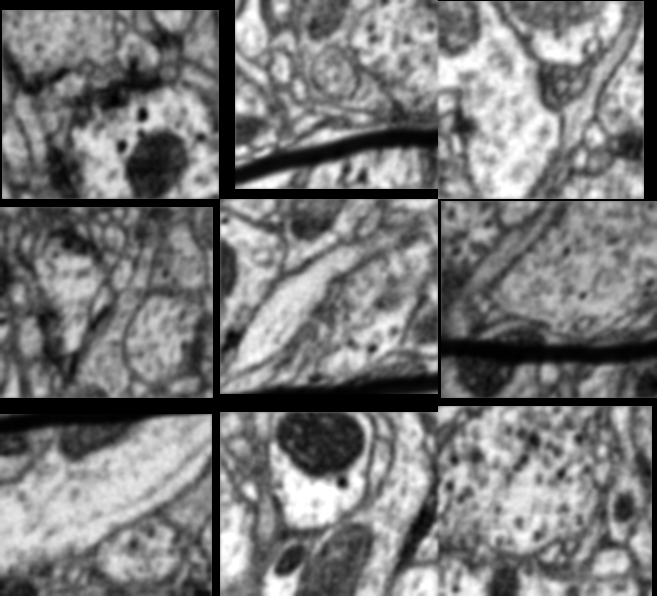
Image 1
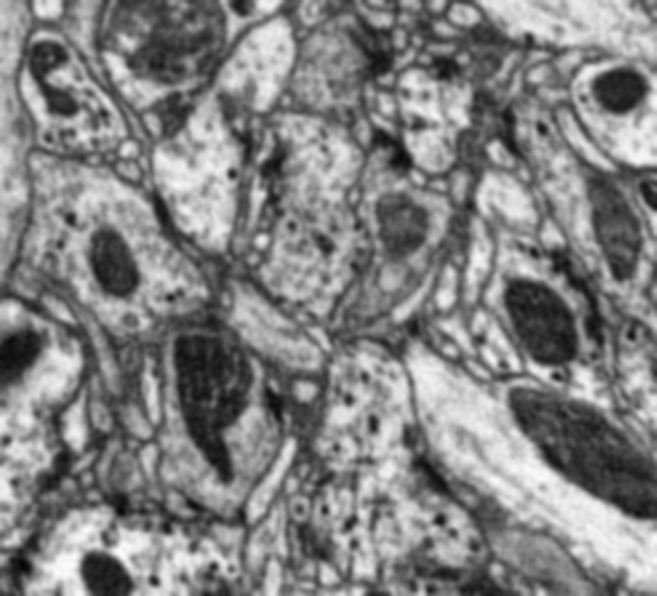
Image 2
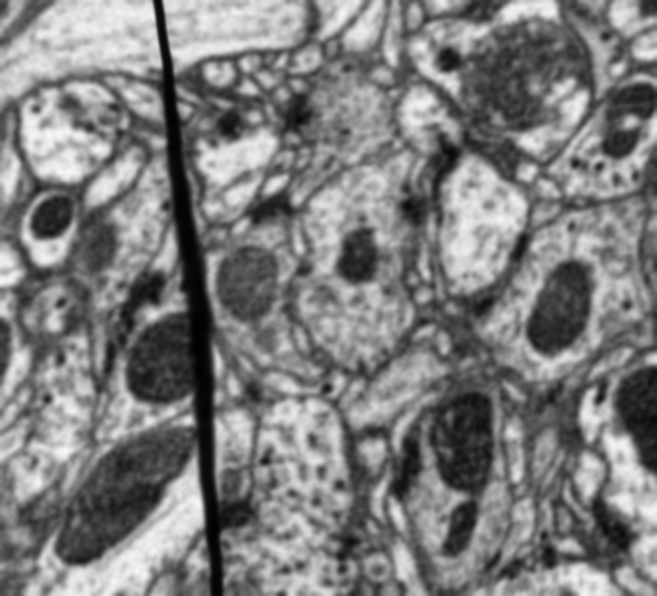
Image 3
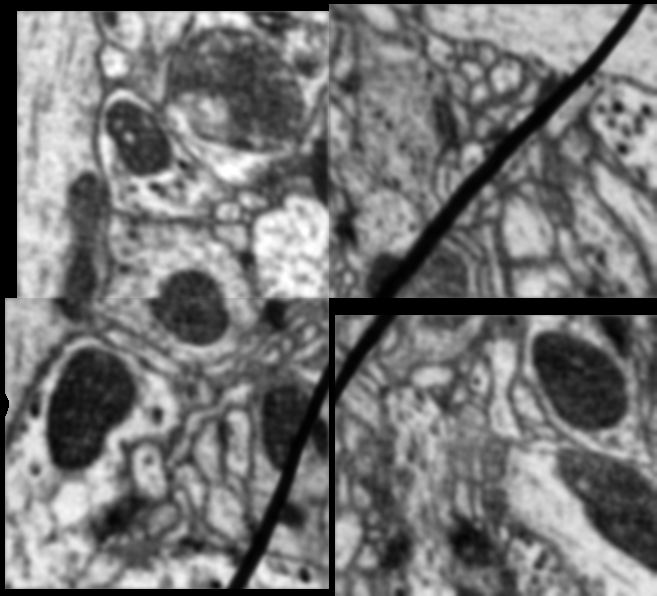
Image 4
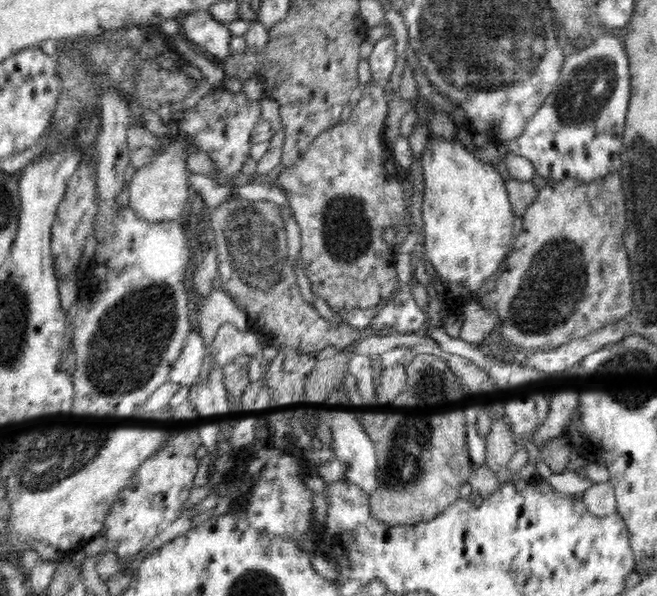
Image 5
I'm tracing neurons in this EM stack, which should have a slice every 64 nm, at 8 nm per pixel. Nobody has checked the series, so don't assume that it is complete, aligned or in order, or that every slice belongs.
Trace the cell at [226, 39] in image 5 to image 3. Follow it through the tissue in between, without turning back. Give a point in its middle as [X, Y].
[221, 74]

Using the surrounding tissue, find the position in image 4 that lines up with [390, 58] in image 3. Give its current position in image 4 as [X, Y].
[353, 53]

